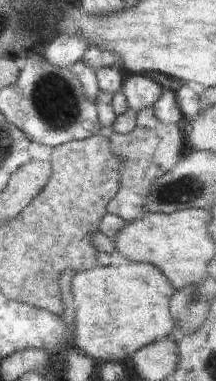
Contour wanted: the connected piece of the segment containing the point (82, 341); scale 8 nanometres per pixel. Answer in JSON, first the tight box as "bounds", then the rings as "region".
{"bounds":[70,260,177,363],"region":[[[126,260],[115,266],[99,265],[77,273],[70,284],[76,308],[74,344],[100,363],[124,363],[149,344],[177,334],[172,312],[176,285],[158,265]]]}

